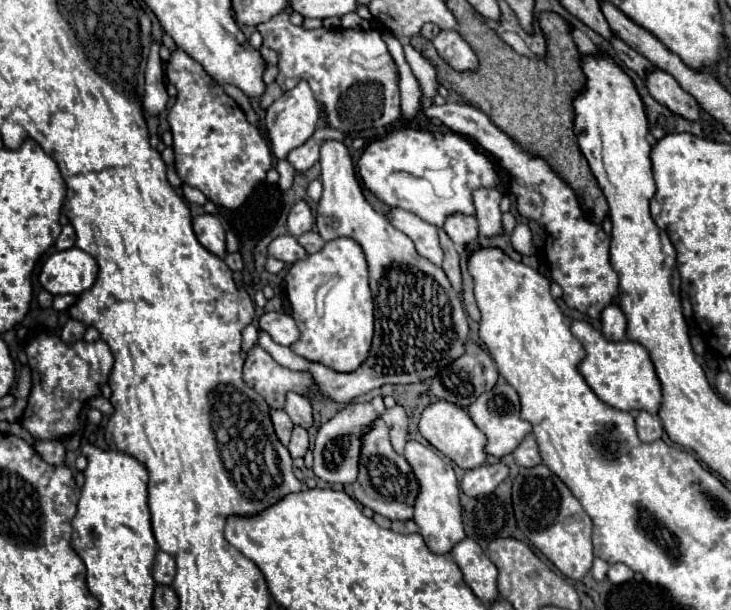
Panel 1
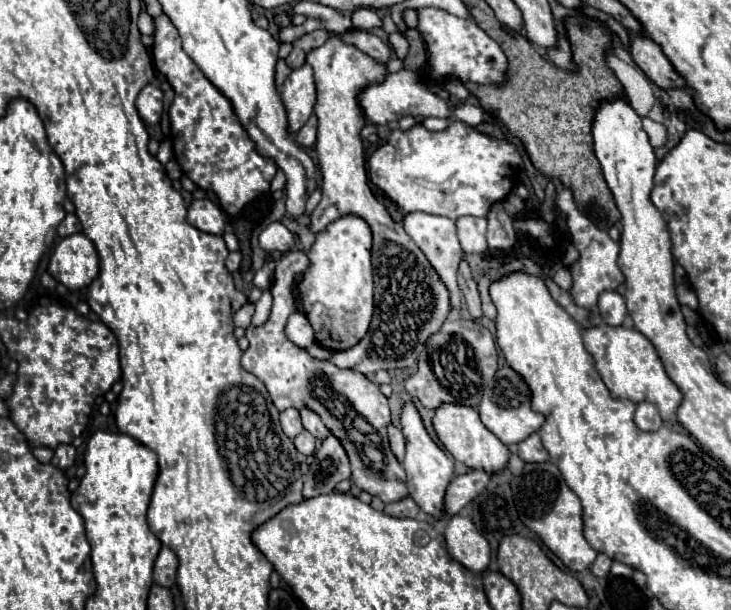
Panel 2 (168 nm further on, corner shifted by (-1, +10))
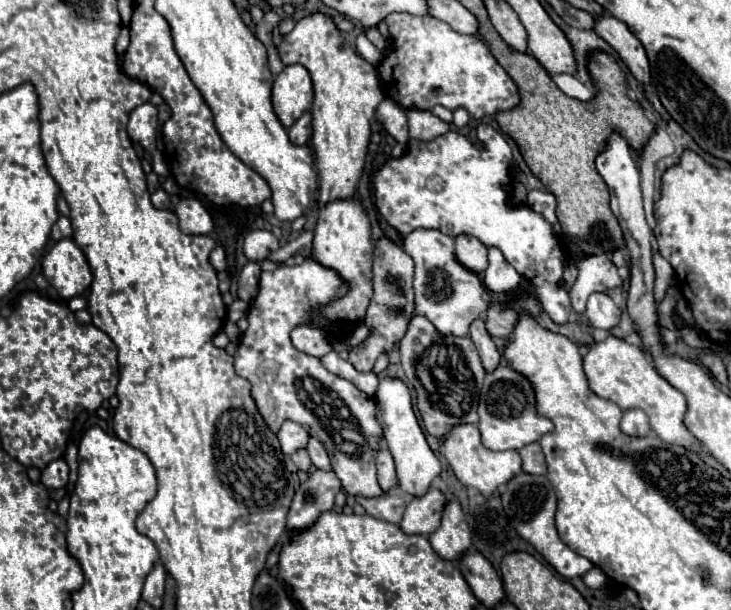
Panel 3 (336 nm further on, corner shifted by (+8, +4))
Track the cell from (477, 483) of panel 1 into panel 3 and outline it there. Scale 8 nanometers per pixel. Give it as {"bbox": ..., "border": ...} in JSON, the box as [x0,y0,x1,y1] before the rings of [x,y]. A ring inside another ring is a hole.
{"bbox":[400,489,446,535],"border":[[[428,489],[422,497],[412,497],[406,505],[400,529],[406,535],[430,535],[440,527],[446,495],[438,489]]]}

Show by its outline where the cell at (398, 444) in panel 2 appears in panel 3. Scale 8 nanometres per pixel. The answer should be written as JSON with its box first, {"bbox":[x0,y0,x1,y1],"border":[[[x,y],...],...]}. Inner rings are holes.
{"bbox":[376,449,396,493],"border":[[[388,449],[378,451],[376,465],[378,465],[378,483],[380,483],[380,489],[384,493],[392,491],[394,485],[396,485],[396,471],[394,471],[394,461],[392,461],[392,455],[390,455]]]}

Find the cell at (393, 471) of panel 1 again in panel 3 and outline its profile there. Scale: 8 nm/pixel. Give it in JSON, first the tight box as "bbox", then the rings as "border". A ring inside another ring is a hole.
{"bbox":[234,259,384,497],"border":[[[304,259],[302,265],[276,267],[274,271],[260,273],[260,291],[250,303],[248,329],[234,355],[234,369],[236,375],[252,383],[252,399],[274,433],[278,433],[284,419],[304,425],[324,445],[332,459],[332,469],[348,495],[380,497],[384,491],[380,491],[376,481],[376,453],[380,449],[382,427],[376,421],[374,397],[326,371],[320,359],[294,349],[290,341],[290,331],[310,321],[310,309],[330,305],[346,293],[348,283],[316,259]]]}

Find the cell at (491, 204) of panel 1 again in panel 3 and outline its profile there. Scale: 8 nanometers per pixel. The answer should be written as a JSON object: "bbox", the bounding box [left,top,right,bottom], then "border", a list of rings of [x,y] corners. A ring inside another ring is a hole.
{"bbox":[484,247,522,293],"border":[[[496,247],[488,249],[488,269],[484,273],[484,285],[492,291],[492,293],[510,293],[510,291],[518,291],[522,277],[518,275],[518,271],[504,259],[502,251]]]}

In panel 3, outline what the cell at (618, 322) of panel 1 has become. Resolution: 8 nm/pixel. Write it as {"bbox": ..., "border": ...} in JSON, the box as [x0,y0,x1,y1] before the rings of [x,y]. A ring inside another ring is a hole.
{"bbox":[586,293,622,329],"border":[[[592,293],[586,305],[586,317],[592,327],[612,329],[618,325],[622,311],[606,293]]]}

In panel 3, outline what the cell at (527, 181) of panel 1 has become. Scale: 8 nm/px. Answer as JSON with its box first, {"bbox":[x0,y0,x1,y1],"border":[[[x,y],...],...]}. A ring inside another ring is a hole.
{"bbox":[570,255,622,313],"border":[[[594,255],[578,261],[578,279],[574,289],[570,289],[570,299],[576,313],[586,311],[586,301],[596,291],[608,291],[620,287],[622,279],[616,265],[606,255]]]}

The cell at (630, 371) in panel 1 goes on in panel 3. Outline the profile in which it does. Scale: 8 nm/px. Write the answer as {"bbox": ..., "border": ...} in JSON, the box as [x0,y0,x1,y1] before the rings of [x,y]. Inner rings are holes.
{"bbox":[584,337,702,451],"border":[[[608,337],[602,343],[594,343],[584,357],[584,371],[590,381],[590,389],[604,399],[614,401],[622,411],[642,409],[648,419],[652,431],[666,443],[676,443],[686,449],[702,451],[702,443],[688,431],[684,425],[686,415],[686,397],[672,387],[662,375],[658,375],[656,367],[646,359],[640,347],[634,347],[622,339]]]}

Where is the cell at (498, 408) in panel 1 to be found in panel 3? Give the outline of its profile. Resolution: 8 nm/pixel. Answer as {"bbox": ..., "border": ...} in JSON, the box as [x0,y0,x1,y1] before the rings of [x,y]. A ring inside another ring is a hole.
{"bbox":[478,365,554,451],"border":[[[500,365],[494,373],[486,375],[478,403],[478,415],[482,443],[492,451],[522,449],[524,445],[540,441],[542,435],[554,429],[554,423],[536,411],[536,395],[532,383],[510,365]]]}

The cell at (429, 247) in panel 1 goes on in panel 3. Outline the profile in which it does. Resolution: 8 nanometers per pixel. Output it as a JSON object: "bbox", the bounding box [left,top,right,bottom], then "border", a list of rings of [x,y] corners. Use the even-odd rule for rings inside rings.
{"bbox":[402,229,492,337],"border":[[[416,229],[404,237],[402,249],[414,259],[414,295],[416,295],[416,313],[424,315],[442,335],[466,337],[474,319],[486,315],[492,299],[486,299],[488,289],[480,283],[478,275],[468,271],[458,263],[454,255],[454,239],[440,235],[440,231]]]}

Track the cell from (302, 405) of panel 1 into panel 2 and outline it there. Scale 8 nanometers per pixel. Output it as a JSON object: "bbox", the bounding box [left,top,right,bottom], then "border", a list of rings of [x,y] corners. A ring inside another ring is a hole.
{"bbox":[299,407,329,439],"border":[[[301,407],[299,413],[301,413],[303,427],[305,427],[313,437],[317,437],[317,439],[325,439],[325,433],[329,433],[329,429],[323,425],[321,417],[319,417],[315,411],[307,409],[307,407]]]}

